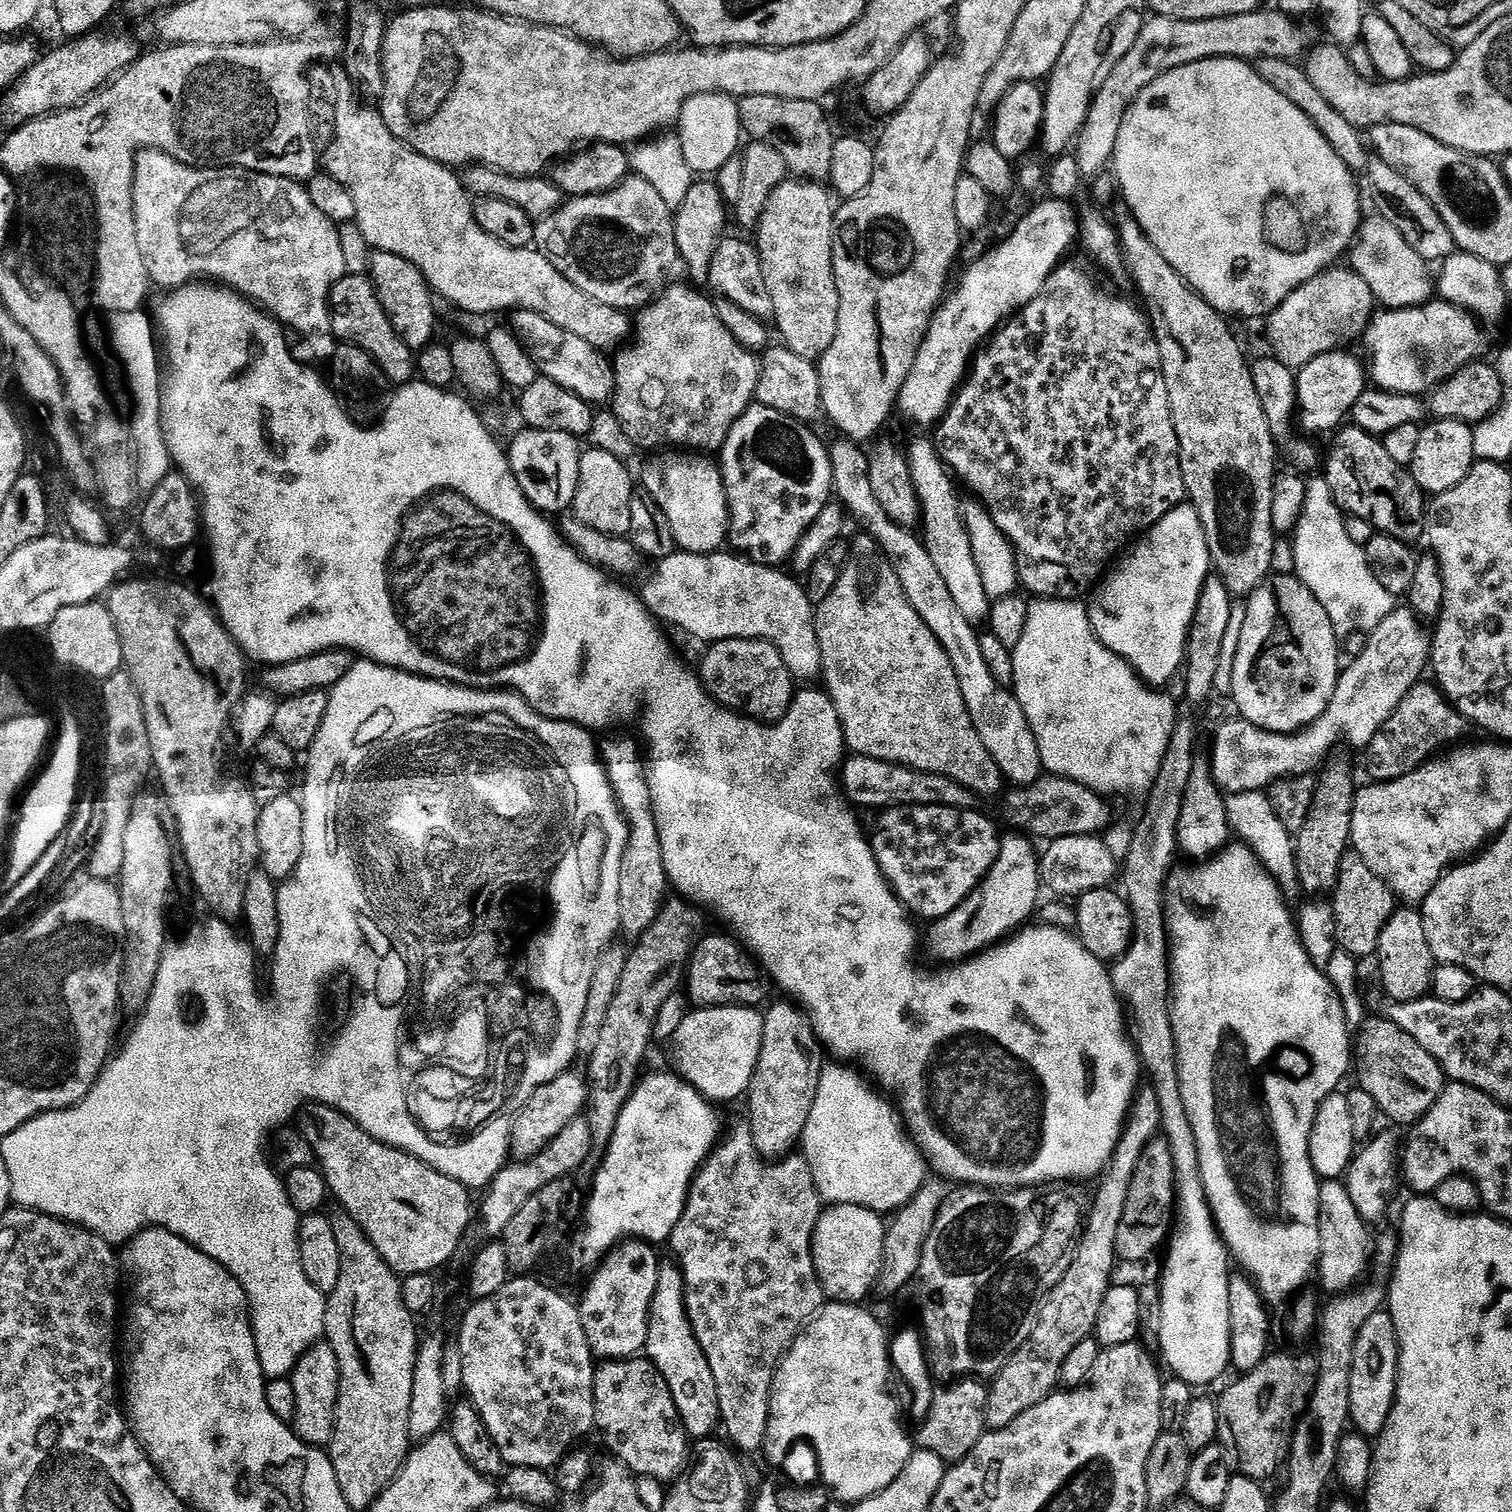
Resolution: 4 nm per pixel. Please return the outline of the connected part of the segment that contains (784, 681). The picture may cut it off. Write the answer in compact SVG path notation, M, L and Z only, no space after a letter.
M718 640L704 656L704 665L698 668L707 689L726 708L733 709L751 719L761 722L779 722L789 715L794 704L794 677L786 666L780 651L768 640Z

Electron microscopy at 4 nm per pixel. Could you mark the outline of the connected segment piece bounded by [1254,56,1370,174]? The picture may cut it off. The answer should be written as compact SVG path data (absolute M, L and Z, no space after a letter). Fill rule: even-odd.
M1261 56L1255 61L1254 67L1262 79L1270 82L1270 86L1274 86L1274 90L1278 90L1278 94L1282 94L1282 98L1290 98L1290 102L1294 102L1294 106L1298 106L1298 110L1302 110L1302 114L1306 114L1306 118L1310 118L1314 122L1314 126L1318 126L1318 130L1324 135L1326 142L1330 142L1330 146L1334 146L1336 153L1347 162L1353 173L1360 174L1367 169L1370 152L1366 147L1365 137L1364 140L1360 137L1363 136L1361 129L1346 122L1346 118L1342 118L1342 114L1338 114L1338 110L1334 110L1334 106L1330 106L1330 102L1326 102L1326 98L1322 98L1322 94L1318 94L1314 82L1310 82L1310 78L1299 63Z

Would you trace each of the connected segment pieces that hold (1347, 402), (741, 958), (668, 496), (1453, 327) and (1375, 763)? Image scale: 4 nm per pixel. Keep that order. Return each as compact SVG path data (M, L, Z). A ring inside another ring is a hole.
M1348 350L1315 356L1299 369L1296 376L1298 408L1302 416L1304 412L1304 424L1312 432L1331 433L1339 429L1345 423L1354 402L1366 391L1365 362L1363 364L1354 353L1344 351Z
M731 935L697 939L686 965L686 996L696 1008L721 1008L731 1004L760 1006L769 999L769 981L755 959Z
M660 450L649 456L652 457L645 462L640 476L638 472L638 480L644 483L646 495L666 514L677 549L699 556L721 551L728 540L729 518L719 463L696 450Z
M1433 298L1413 308L1380 310L1373 315L1363 337L1374 356L1370 380L1377 389L1403 396L1423 397L1424 392L1443 385L1459 368L1485 359L1488 340L1473 313L1458 304Z
M1435 683L1415 684L1401 695L1400 705L1387 716L1380 728L1371 733L1368 768L1372 771L1373 781L1397 780L1412 772L1429 758L1435 757L1436 748L1443 744L1455 745L1459 741L1456 739L1464 732L1465 716Z

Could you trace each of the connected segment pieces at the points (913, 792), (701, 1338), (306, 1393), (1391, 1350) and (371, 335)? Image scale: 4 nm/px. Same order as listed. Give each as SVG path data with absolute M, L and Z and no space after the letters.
M849 755L842 765L842 786L853 801L860 800L864 792L872 796L881 796L888 802L899 802L901 805L910 804L943 804L949 808L960 808L960 785L946 776L939 776L933 772L920 772L906 764L891 764L878 758L869 756Z
M744 1126L734 1129L732 1137L727 1140L728 1137L713 1148L703 1167L696 1173L696 1178L692 1181L692 1188L688 1191L688 1201L684 1207L682 1218L678 1218L678 1226L674 1226L672 1231L670 1247L676 1251L677 1258L675 1257L675 1259L678 1261L680 1271L684 1273L684 1287L686 1289L684 1305L688 1308L692 1329L696 1332L698 1342L706 1354L706 1362L710 1362L710 1374L714 1374L714 1386L718 1390L718 1406L720 1407L722 1426L728 1430L728 1434L733 1440L731 1443L737 1449L742 1448L746 1452L759 1453L764 1447L764 1439L768 1437L770 1427L768 1415L772 1411L772 1377L778 1367L778 1361L792 1347L792 1341L797 1333L826 1303L824 1287L820 1284L812 1257L812 1235L822 1211L822 1201L814 1186L810 1166L804 1161L803 1155L789 1154L783 1159L773 1159L769 1162L760 1156L758 1150L754 1148L754 1138L751 1131Z
M326 1342L314 1345L310 1350L306 1350L306 1354L302 1354L290 1379L294 1386L294 1402L296 1403L296 1413L290 1422L291 1427L302 1443L323 1449L332 1443L332 1436L336 1432L334 1422L340 1397L338 1354L334 1354L334 1350Z
M1377 1310L1375 1312L1368 1313L1368 1315L1365 1316L1364 1318L1364 1325L1361 1326L1360 1333L1358 1333L1354 1341L1354 1354L1352 1355L1352 1369L1350 1370L1350 1382L1348 1383L1348 1385L1346 1385L1346 1397L1348 1396L1348 1412L1349 1412L1349 1413L1347 1412L1347 1415L1350 1417L1350 1420L1351 1420L1350 1415L1352 1415L1352 1420L1354 1423L1356 1423L1355 1431L1357 1433L1363 1434L1365 1437L1376 1438L1376 1437L1379 1437L1380 1433L1384 1431L1384 1423L1388 1421L1388 1415L1390 1414L1390 1410L1392 1409L1392 1399L1396 1397L1396 1362L1397 1362L1397 1359L1398 1359L1398 1345L1396 1342L1396 1331L1394 1330L1394 1322L1392 1321L1392 1315L1387 1310Z
M345 275L332 287L328 299L328 306L332 310L331 335L337 336L337 341L357 344L374 358L374 362L386 374L386 378L393 385L413 383L416 372L414 350L402 342L402 338L394 330L386 310L382 310L382 302L376 293L371 279L367 275Z

